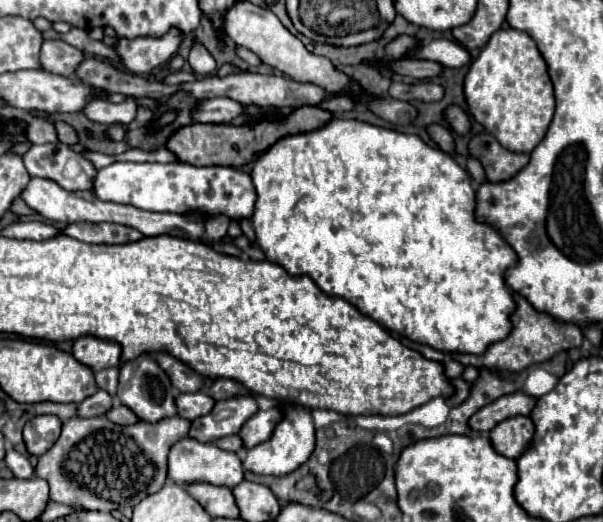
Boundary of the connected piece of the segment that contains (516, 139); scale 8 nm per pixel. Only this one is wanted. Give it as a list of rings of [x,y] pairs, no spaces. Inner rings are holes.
[[[499,29],[497,33],[493,33],[493,37],[481,49],[479,57],[471,63],[465,75],[465,97],[467,97],[469,113],[475,117],[475,121],[481,123],[489,133],[493,133],[505,149],[515,153],[533,151],[533,147],[545,137],[545,131],[555,111],[555,93],[547,63],[541,51],[537,49],[535,41],[531,39],[531,35],[519,29]]]

